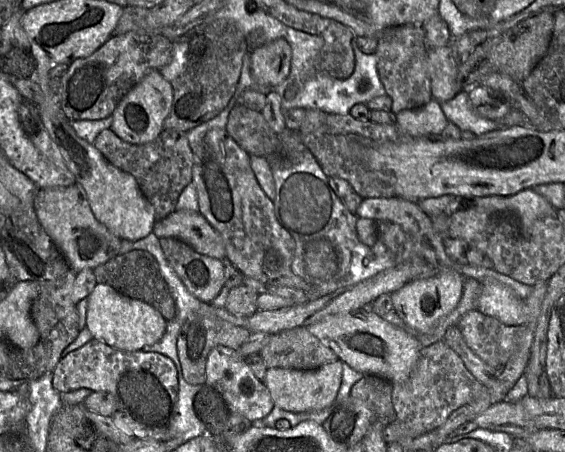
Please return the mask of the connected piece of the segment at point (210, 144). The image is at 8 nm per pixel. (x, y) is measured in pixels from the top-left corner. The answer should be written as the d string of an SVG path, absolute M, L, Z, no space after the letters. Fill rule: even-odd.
M213 128L207 131L196 149L192 149L192 154L192 181L197 191L199 212L222 236L226 259L244 276L265 283L295 288L308 294L310 298L315 297L313 287L291 270L295 251L294 239L277 221L273 201L261 188L251 168L250 154L232 139L226 128Z

